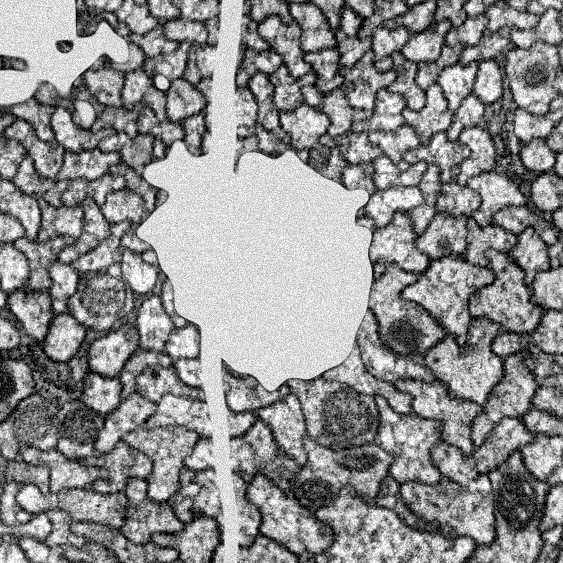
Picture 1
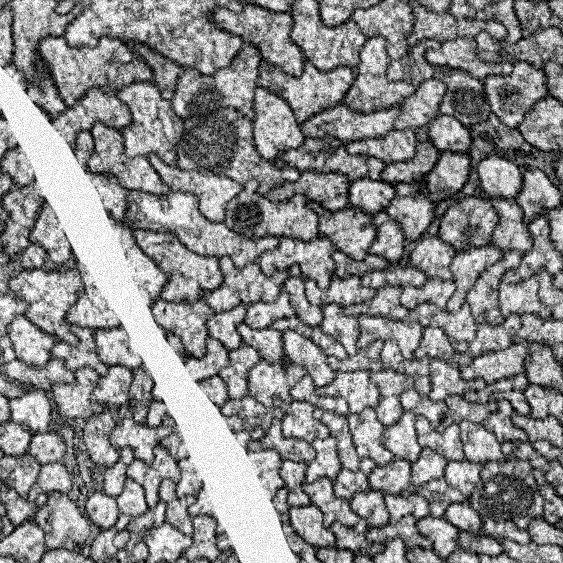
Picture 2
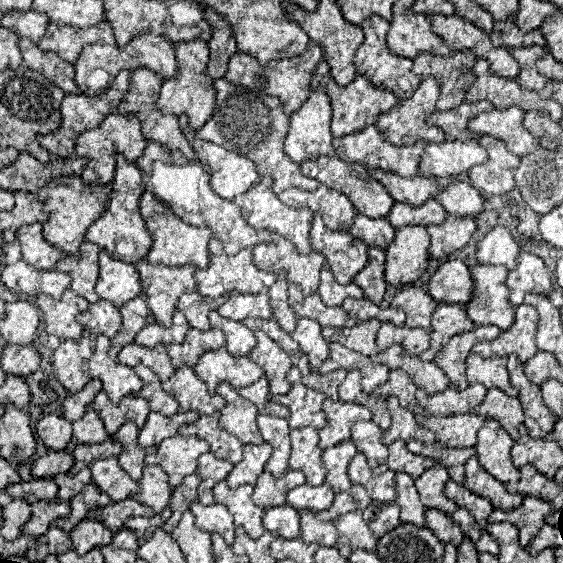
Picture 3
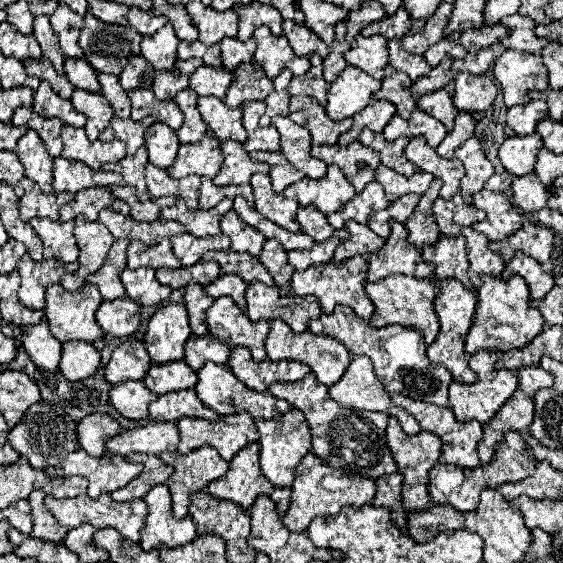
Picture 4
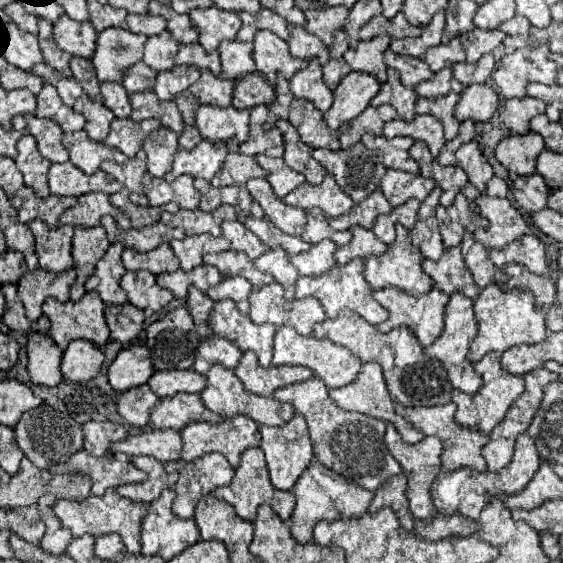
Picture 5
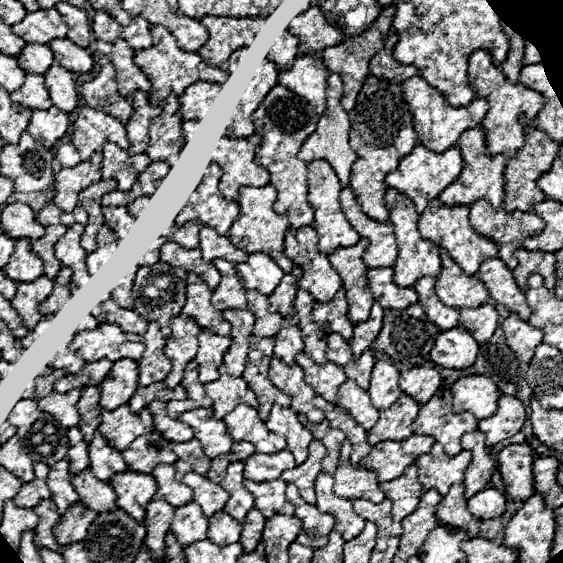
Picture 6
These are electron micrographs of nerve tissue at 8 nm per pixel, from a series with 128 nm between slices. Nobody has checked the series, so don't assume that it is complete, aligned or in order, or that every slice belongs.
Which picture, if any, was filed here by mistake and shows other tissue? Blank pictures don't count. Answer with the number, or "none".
none

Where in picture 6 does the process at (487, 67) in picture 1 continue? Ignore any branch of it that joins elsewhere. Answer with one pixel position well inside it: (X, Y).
(18, 221)

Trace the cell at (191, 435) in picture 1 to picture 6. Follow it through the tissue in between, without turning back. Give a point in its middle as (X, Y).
(508, 230)

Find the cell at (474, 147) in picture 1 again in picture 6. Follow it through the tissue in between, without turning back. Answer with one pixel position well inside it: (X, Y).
(70, 180)

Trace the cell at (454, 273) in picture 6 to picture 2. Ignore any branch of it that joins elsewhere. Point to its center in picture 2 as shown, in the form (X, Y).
(397, 146)

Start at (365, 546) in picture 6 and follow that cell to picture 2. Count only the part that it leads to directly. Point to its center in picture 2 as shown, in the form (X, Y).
(540, 367)

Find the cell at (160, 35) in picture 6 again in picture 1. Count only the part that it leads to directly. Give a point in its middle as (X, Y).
(507, 300)

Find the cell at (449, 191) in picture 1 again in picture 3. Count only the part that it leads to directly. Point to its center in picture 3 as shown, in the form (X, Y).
(104, 317)

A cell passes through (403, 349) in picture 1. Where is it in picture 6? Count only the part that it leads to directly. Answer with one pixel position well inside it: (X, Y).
(236, 158)

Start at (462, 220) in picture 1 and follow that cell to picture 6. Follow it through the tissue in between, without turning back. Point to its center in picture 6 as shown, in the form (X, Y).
(166, 140)

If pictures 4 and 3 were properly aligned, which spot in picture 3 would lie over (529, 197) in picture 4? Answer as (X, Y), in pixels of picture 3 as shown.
(22, 317)

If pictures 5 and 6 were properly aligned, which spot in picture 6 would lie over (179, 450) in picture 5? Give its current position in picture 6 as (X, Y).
(489, 269)

